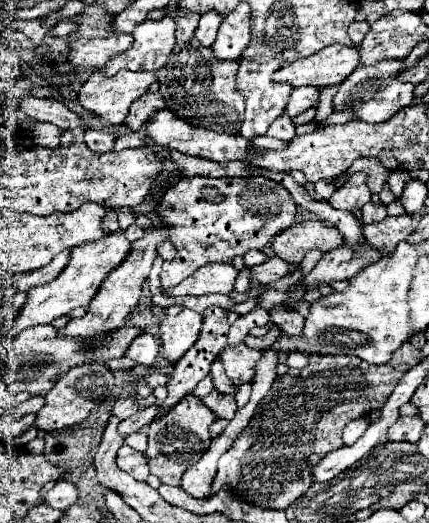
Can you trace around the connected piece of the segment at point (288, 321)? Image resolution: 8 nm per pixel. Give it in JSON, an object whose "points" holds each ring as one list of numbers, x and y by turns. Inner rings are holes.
{"points":[[277,304,277,306,271,308,269,314,271,314,271,322,277,324,285,334,293,334,293,336,301,334,305,318,299,312,295,312,295,310,287,308,287,306]]}

